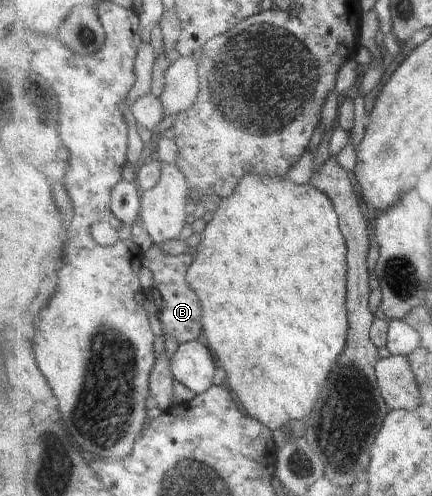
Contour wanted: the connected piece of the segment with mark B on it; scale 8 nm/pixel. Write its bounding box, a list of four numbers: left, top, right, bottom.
[144,243,204,343]

